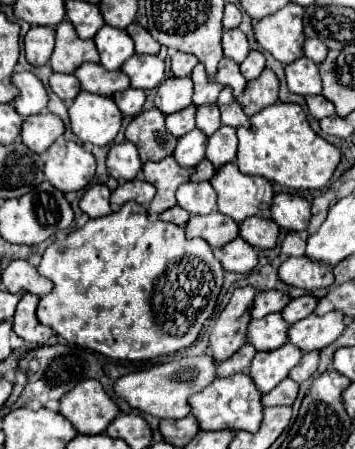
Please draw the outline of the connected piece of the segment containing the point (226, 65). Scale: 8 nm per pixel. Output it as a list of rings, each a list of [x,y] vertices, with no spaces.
[[[222,58],[220,64],[218,64],[218,74],[214,76],[216,82],[224,84],[224,86],[230,86],[234,90],[234,96],[240,96],[244,86],[246,86],[246,80],[244,76],[240,74],[238,70],[238,64],[230,58]]]

